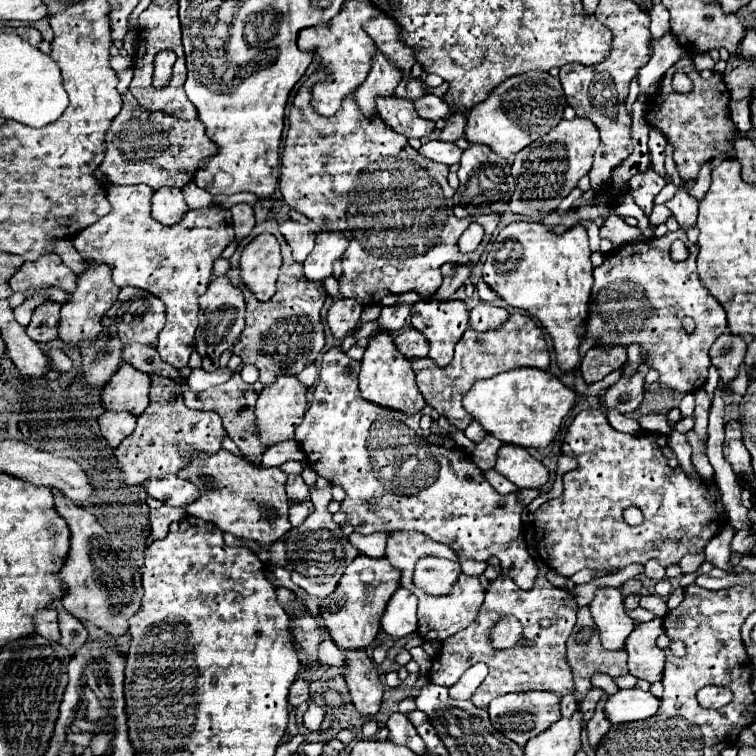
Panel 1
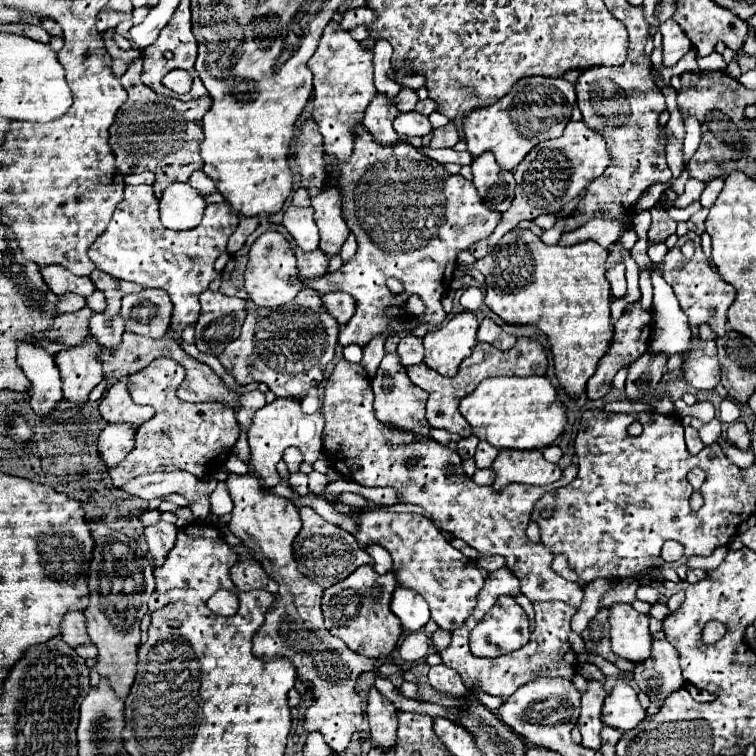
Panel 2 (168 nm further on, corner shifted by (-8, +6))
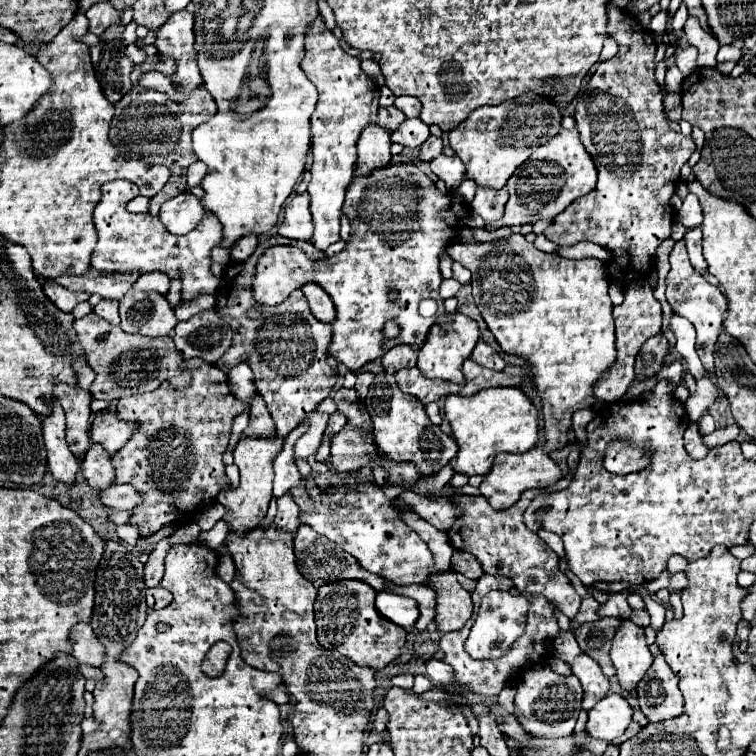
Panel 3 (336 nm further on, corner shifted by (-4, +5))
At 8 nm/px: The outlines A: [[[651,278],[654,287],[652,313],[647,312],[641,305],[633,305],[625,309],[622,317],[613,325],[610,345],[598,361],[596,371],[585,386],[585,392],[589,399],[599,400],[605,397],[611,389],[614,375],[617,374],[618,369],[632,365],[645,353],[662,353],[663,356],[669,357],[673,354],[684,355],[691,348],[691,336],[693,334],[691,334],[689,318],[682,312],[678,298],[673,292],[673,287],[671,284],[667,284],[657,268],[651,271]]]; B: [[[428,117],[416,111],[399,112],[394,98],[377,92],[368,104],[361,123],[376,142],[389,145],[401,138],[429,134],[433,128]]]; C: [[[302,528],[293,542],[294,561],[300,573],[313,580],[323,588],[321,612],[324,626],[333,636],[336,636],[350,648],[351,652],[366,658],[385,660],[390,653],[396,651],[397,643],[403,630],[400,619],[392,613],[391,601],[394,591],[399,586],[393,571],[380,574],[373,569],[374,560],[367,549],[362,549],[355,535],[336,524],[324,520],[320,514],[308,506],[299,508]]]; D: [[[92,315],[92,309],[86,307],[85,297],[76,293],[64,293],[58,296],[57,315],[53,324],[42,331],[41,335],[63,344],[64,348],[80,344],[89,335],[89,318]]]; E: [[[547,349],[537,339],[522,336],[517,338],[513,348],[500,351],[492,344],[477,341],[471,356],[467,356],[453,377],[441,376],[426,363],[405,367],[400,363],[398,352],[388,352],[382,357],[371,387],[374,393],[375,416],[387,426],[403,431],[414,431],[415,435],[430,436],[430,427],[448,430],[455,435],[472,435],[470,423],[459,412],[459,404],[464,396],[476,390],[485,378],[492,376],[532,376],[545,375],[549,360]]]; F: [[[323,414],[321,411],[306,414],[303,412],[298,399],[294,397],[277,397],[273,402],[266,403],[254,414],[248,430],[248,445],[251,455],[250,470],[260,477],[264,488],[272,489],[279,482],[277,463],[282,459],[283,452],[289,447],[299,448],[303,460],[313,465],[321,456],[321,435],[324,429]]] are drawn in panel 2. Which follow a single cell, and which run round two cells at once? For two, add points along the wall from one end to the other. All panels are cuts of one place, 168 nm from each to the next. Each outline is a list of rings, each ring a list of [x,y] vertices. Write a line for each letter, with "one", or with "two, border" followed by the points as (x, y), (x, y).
A: two, border (652, 312), (651, 332), (647, 352)
B: two, border (399, 112), (392, 121), (392, 126), (402, 137)
C: two, border (372, 566), (367, 563), (358, 565), (346, 577), (323, 589)
D: two, border (85, 307), (82, 306), (77, 310), (57, 313)
E: two, border (406, 367), (406, 375), (428, 396), (424, 409), (430, 426)
F: one

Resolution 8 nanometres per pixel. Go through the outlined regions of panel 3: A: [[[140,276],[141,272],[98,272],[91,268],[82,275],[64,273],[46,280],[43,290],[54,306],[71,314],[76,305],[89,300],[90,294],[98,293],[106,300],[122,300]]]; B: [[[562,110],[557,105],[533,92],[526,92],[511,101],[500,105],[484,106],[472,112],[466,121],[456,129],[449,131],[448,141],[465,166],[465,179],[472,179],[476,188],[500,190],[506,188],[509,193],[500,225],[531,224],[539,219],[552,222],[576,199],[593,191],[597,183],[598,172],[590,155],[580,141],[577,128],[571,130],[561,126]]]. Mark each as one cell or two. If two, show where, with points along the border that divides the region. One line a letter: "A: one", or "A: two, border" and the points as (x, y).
A: two, border (48, 280), (70, 290), (84, 291), (89, 294)
B: two, border (562, 127), (529, 155), (505, 182), (505, 187)

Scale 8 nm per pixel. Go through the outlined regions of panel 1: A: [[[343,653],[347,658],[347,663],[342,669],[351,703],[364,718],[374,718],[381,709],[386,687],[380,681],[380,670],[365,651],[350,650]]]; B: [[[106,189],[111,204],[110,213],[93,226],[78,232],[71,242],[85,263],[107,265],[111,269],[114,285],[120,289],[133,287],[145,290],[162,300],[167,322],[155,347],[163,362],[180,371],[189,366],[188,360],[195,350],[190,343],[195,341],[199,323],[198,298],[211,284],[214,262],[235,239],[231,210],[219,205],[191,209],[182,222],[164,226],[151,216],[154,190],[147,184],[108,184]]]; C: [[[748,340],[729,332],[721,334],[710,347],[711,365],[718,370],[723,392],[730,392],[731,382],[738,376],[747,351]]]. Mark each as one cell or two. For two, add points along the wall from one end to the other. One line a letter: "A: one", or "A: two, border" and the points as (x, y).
A: one
B: one
C: one

